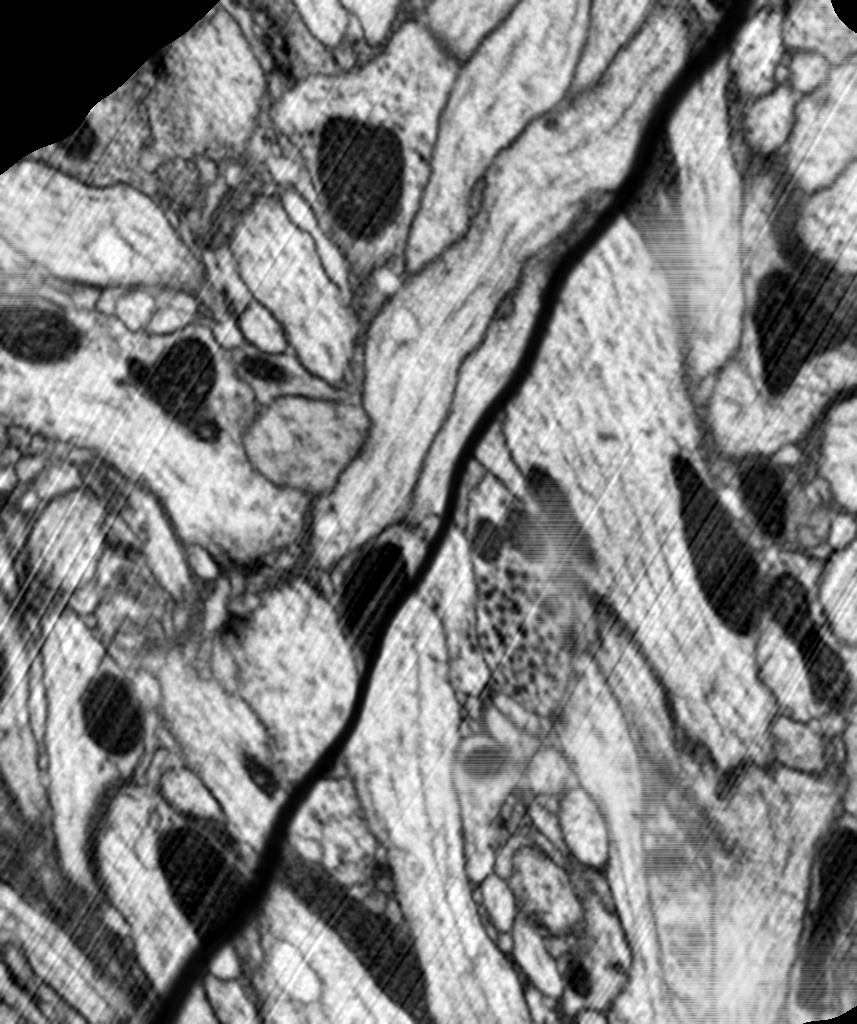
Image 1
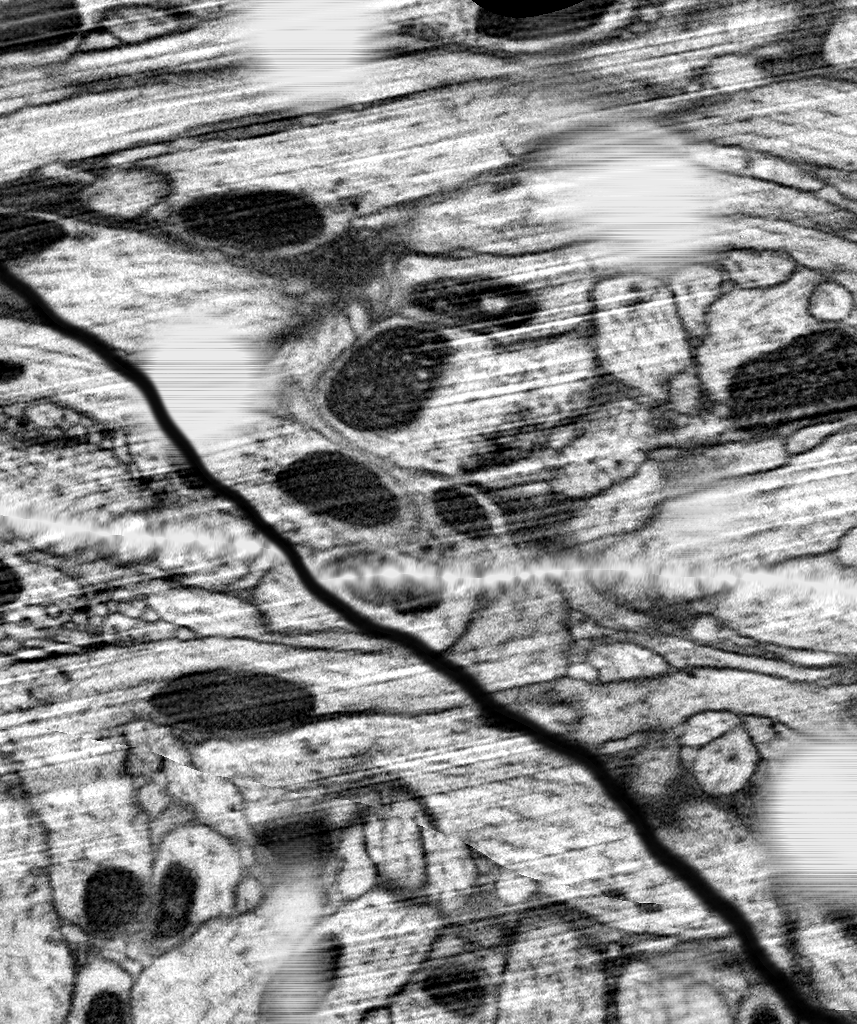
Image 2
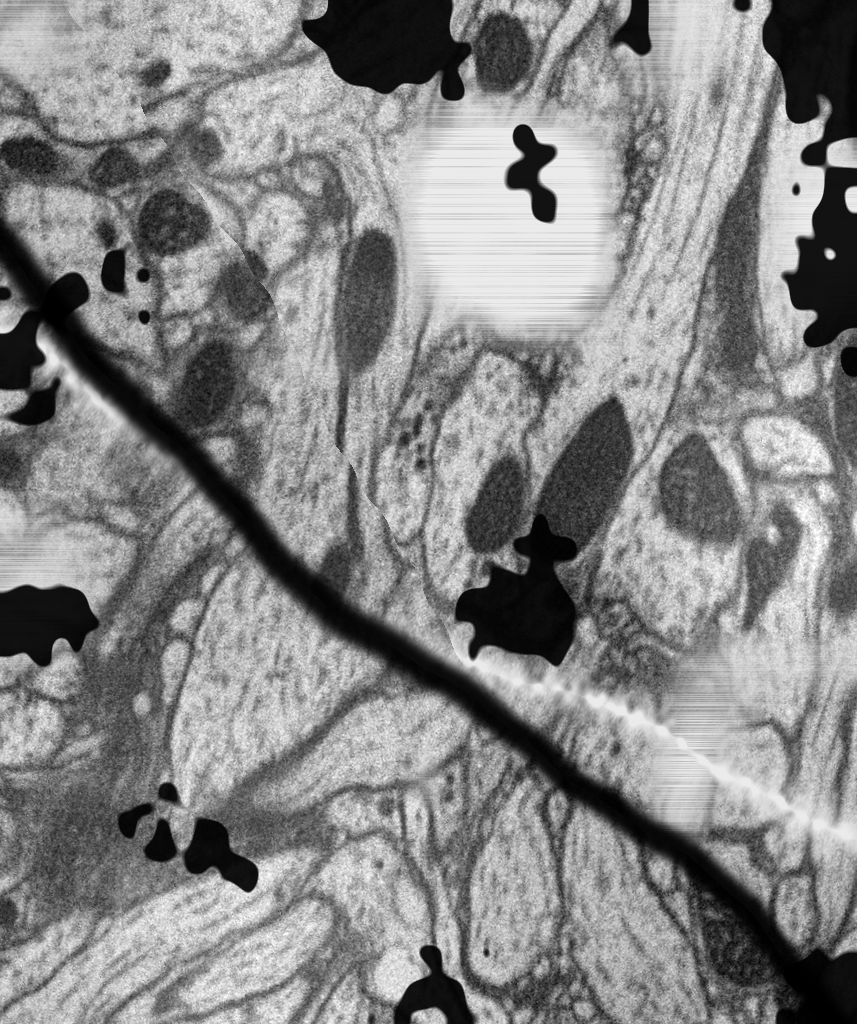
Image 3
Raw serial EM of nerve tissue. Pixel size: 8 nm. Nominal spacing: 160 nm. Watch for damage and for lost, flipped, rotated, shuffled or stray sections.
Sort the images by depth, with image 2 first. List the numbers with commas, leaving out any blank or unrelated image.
2, 3, 1

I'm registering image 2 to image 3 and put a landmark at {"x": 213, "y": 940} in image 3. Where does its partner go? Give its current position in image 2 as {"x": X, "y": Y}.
{"x": 840, "y": 911}

